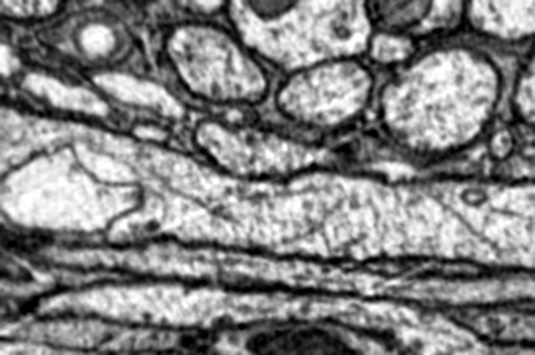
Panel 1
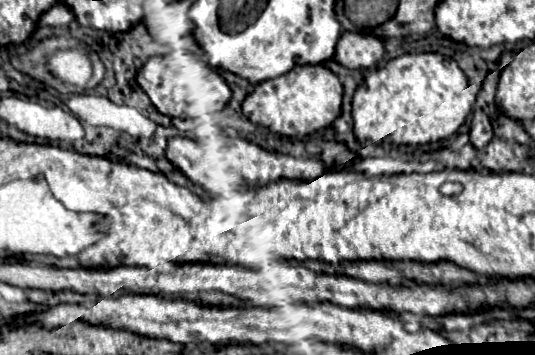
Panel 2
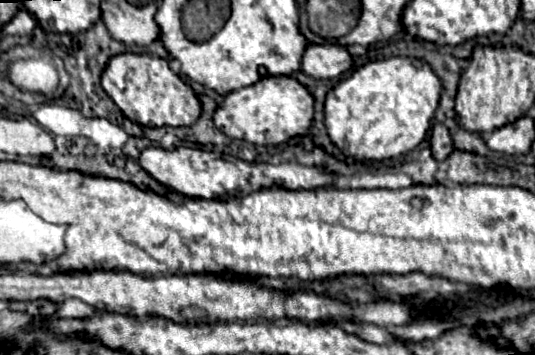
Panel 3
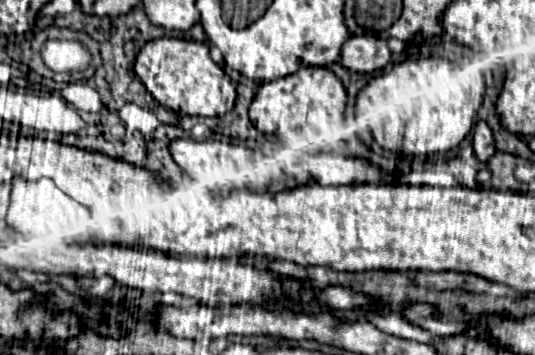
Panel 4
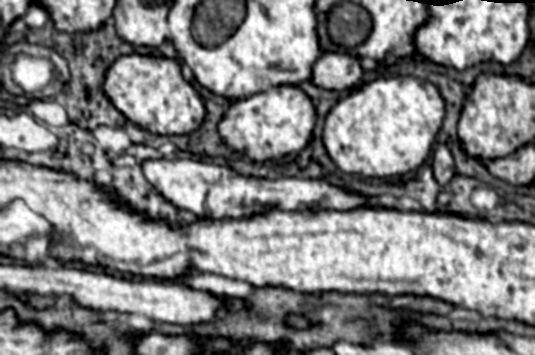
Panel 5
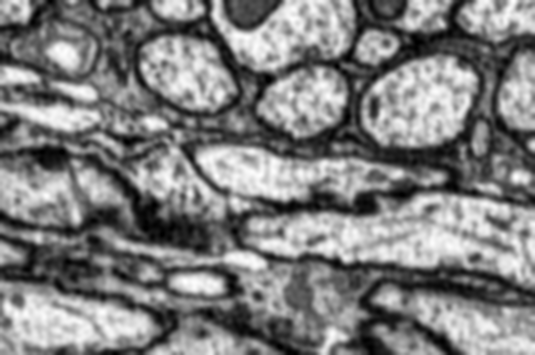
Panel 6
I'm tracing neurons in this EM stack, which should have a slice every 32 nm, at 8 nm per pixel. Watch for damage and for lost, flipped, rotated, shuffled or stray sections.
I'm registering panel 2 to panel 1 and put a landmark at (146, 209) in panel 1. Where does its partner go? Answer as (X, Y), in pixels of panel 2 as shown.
(122, 240)

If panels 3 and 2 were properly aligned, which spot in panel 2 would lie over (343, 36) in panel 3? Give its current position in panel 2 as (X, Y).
(380, 24)

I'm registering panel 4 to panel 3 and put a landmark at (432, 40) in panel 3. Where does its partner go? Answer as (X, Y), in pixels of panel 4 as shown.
(468, 47)

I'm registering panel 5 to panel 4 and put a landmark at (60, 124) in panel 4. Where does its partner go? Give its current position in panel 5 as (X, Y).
(29, 141)

